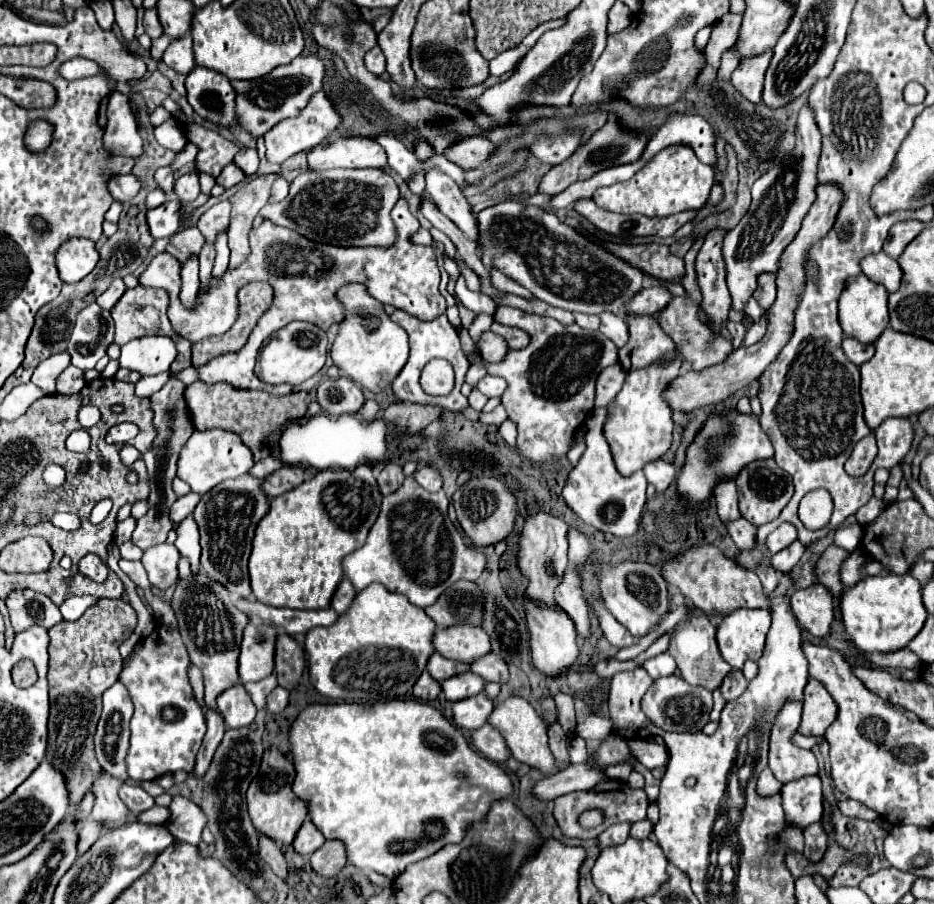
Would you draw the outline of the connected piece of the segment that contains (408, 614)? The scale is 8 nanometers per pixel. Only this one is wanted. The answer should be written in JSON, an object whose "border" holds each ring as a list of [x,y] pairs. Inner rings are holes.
{"border":[[[370,584],[360,590],[348,608],[348,612],[340,614],[336,624],[328,628],[312,628],[306,634],[306,658],[308,658],[308,674],[312,686],[326,698],[346,700],[346,702],[382,702],[382,700],[402,700],[410,696],[414,682],[420,678],[426,660],[434,652],[432,636],[436,624],[426,612],[414,606],[398,592],[390,592],[380,584]]]}

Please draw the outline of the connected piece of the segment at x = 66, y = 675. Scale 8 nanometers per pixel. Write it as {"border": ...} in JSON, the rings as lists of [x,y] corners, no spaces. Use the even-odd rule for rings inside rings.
{"border":[[[98,600],[94,606],[90,606],[76,622],[62,620],[54,628],[50,628],[50,662],[48,662],[48,684],[50,684],[50,722],[48,722],[48,752],[46,758],[66,774],[68,786],[70,786],[70,804],[78,804],[84,794],[90,788],[90,782],[98,776],[100,764],[94,754],[94,726],[100,718],[102,710],[102,692],[110,688],[120,674],[122,668],[122,656],[118,652],[118,646],[134,632],[136,628],[136,612],[134,608],[124,600]]]}

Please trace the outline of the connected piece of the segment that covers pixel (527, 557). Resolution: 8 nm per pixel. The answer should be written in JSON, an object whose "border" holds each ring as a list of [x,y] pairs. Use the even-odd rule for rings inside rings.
{"border":[[[544,512],[528,518],[520,538],[518,566],[520,572],[528,578],[526,594],[538,602],[554,604],[554,586],[560,582],[560,576],[568,566],[568,526],[564,524],[564,520]]]}

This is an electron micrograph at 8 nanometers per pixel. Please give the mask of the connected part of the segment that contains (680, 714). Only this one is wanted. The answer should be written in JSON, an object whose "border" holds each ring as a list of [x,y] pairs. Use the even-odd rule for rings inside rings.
{"border":[[[666,676],[654,680],[642,698],[642,712],[662,730],[670,732],[698,732],[706,726],[712,710],[712,694],[700,686],[690,686],[680,676]]]}

